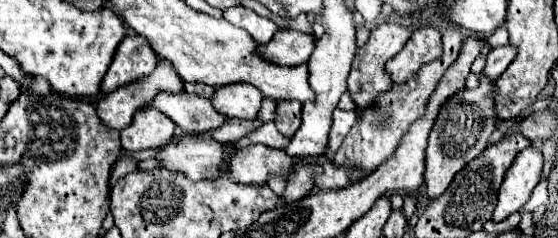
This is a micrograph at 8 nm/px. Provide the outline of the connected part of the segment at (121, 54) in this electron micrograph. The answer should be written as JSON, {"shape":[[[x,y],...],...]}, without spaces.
{"shape":[[[133,35],[121,41],[117,47],[115,59],[103,77],[103,93],[111,93],[121,85],[129,85],[149,73],[153,73],[157,65],[155,51],[141,35]]]}

